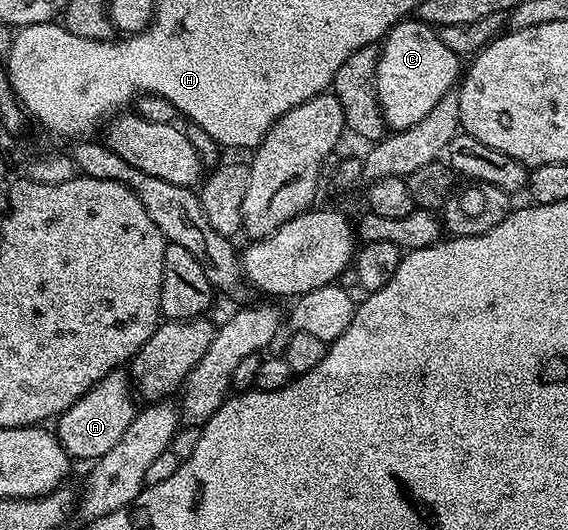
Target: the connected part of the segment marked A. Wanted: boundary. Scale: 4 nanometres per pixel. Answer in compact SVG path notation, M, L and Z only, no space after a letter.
M122 369L113 370L59 415L55 424L56 438L74 459L94 461L109 452L109 448L113 448L121 436L125 436L125 428L133 424L137 413L135 402L137 403L137 398L130 377Z

